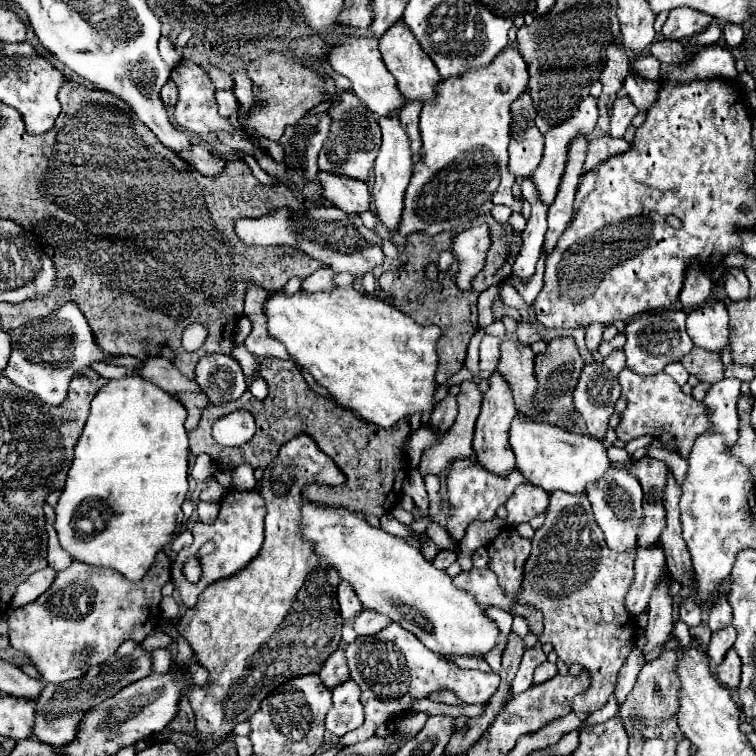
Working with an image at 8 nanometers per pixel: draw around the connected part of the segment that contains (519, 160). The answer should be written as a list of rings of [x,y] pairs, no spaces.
[[[528,92],[512,102],[512,124],[510,124],[510,162],[508,170],[514,176],[532,176],[542,160],[544,136],[534,124],[536,112]]]

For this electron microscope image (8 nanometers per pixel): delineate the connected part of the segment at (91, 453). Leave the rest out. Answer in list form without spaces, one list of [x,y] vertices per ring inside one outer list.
[[[130,374],[128,378],[124,380],[110,380],[104,388],[98,390],[98,394],[94,396],[92,400],[92,410],[90,410],[90,416],[88,416],[88,422],[84,426],[84,432],[82,436],[78,438],[78,444],[76,444],[76,454],[74,454],[74,462],[70,466],[70,472],[68,472],[68,478],[66,478],[66,484],[62,488],[62,494],[54,506],[56,510],[56,532],[58,532],[58,538],[60,538],[60,546],[72,556],[72,560],[80,560],[84,564],[90,564],[90,566],[98,566],[98,568],[112,568],[112,570],[118,570],[120,574],[124,574],[130,582],[140,582],[144,578],[144,574],[150,570],[150,566],[154,564],[154,558],[158,554],[158,550],[164,548],[164,544],[168,544],[174,536],[174,532],[178,530],[180,522],[184,520],[184,514],[182,514],[182,502],[184,502],[184,496],[188,492],[188,455],[189,441],[186,436],[186,430],[184,430],[184,420],[186,420],[186,410],[184,406],[170,394],[166,394],[164,390],[156,388],[154,384],[150,382],[144,382],[142,378]]]

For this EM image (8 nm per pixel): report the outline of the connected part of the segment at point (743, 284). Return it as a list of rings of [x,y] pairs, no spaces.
[[[732,268],[728,270],[728,274],[724,276],[724,290],[732,300],[742,300],[744,296],[748,296],[748,280],[744,270],[740,268]]]

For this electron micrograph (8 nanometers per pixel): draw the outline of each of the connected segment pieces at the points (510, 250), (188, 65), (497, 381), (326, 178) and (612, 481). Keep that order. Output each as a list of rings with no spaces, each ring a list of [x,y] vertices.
[[[492,214],[480,216],[478,222],[488,222],[492,230],[488,264],[484,266],[484,272],[480,272],[480,276],[474,278],[474,284],[478,284],[478,294],[480,294],[488,286],[498,286],[510,276],[516,252],[520,252],[520,232],[516,232],[510,224],[496,222]]]
[[[182,62],[172,70],[170,80],[174,80],[180,90],[178,104],[174,108],[174,118],[182,128],[196,132],[196,134],[206,134],[206,132],[216,132],[216,130],[234,132],[228,118],[220,118],[220,114],[218,114],[218,106],[216,106],[216,98],[214,98],[214,84],[210,82],[210,78],[202,66],[192,64],[192,62]]]
[[[494,372],[490,376],[490,390],[484,394],[484,400],[482,400],[482,412],[480,412],[478,422],[476,422],[472,446],[474,446],[474,454],[476,454],[478,464],[482,468],[486,468],[488,472],[494,472],[498,476],[508,476],[516,468],[514,452],[508,444],[508,428],[516,416],[518,416],[518,410],[514,408],[512,390],[506,384],[506,380],[502,380],[502,376],[498,372]]]
[[[318,172],[318,178],[324,186],[324,198],[334,202],[344,212],[360,214],[370,208],[370,188],[352,180],[350,176],[336,176],[334,172]]]
[[[610,466],[608,472],[604,474],[604,480],[596,480],[596,484],[588,484],[586,496],[592,504],[594,518],[604,532],[608,548],[612,548],[616,552],[624,552],[628,548],[634,548],[636,540],[638,540],[638,526],[642,520],[642,488],[640,488],[640,482],[636,482],[636,478],[628,470]]]

